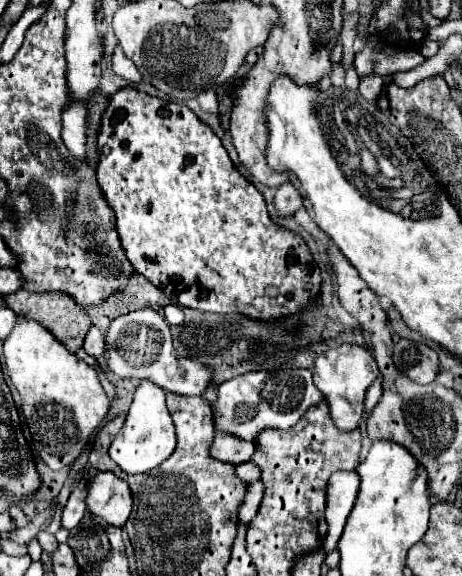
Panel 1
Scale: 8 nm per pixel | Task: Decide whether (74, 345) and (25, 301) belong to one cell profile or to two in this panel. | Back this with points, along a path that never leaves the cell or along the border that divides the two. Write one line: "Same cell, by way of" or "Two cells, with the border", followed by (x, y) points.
Same cell, by way of (49, 321)

